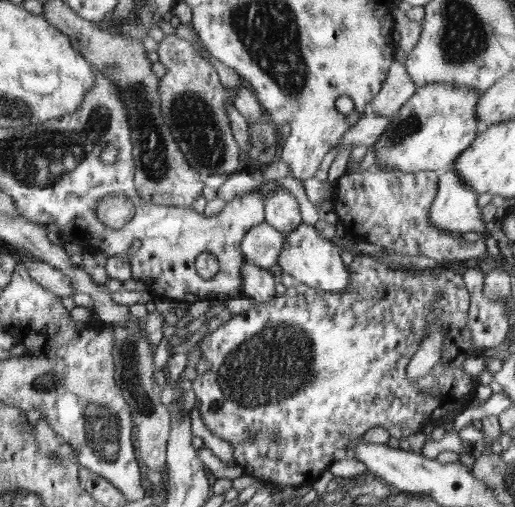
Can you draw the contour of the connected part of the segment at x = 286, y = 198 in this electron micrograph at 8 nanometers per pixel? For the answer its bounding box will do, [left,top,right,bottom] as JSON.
[264,189,302,237]

